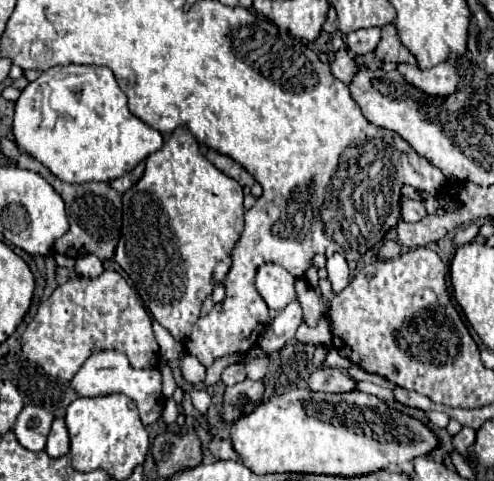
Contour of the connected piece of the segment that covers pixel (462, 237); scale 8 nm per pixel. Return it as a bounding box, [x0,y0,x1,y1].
[454,223,478,247]

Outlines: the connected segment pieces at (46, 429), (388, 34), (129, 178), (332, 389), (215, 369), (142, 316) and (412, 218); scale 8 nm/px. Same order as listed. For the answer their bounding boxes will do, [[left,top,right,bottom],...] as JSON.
[[14,405,54,451],[374,23,416,65],[110,163,144,193],[308,367,356,393],[206,347,268,385],[22,271,160,381],[402,197,426,223]]

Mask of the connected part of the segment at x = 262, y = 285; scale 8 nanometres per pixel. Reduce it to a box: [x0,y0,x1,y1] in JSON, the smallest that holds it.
[256,263,296,311]

